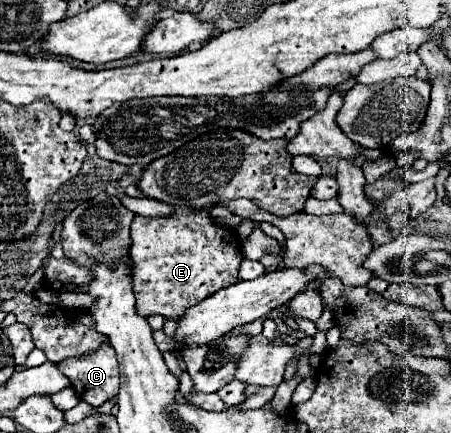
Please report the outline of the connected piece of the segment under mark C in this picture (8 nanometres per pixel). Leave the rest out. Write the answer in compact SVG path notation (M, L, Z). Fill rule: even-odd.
M109 344L101 346L95 354L71 358L57 366L71 380L77 396L93 408L117 398L119 364L115 350Z

